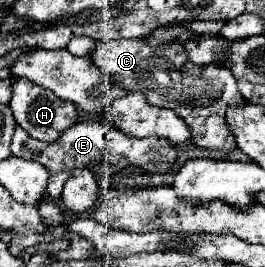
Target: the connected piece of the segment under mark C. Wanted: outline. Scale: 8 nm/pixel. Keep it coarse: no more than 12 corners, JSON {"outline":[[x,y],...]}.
{"outline":[[98,43],[90,59],[178,113],[198,147],[234,151],[234,75],[182,45]]}

